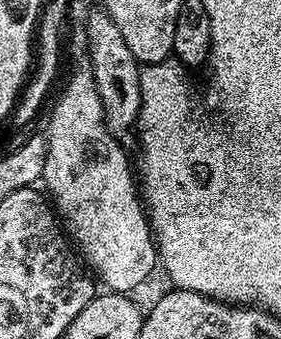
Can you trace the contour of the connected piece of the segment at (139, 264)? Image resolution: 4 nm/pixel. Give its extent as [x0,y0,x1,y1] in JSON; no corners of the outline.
[42,70,158,293]

